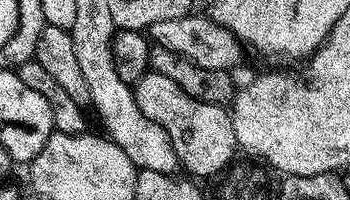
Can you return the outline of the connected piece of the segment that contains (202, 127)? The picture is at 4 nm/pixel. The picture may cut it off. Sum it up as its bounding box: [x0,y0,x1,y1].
[132,70,239,181]

